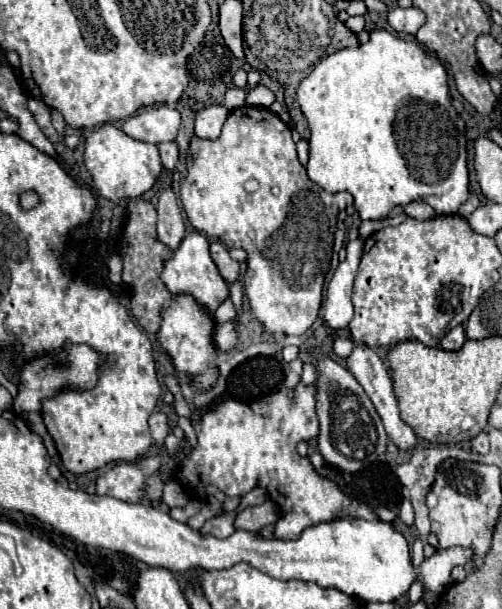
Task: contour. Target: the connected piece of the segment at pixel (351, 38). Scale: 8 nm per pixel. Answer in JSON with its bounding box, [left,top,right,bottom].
[327,23,359,53]

